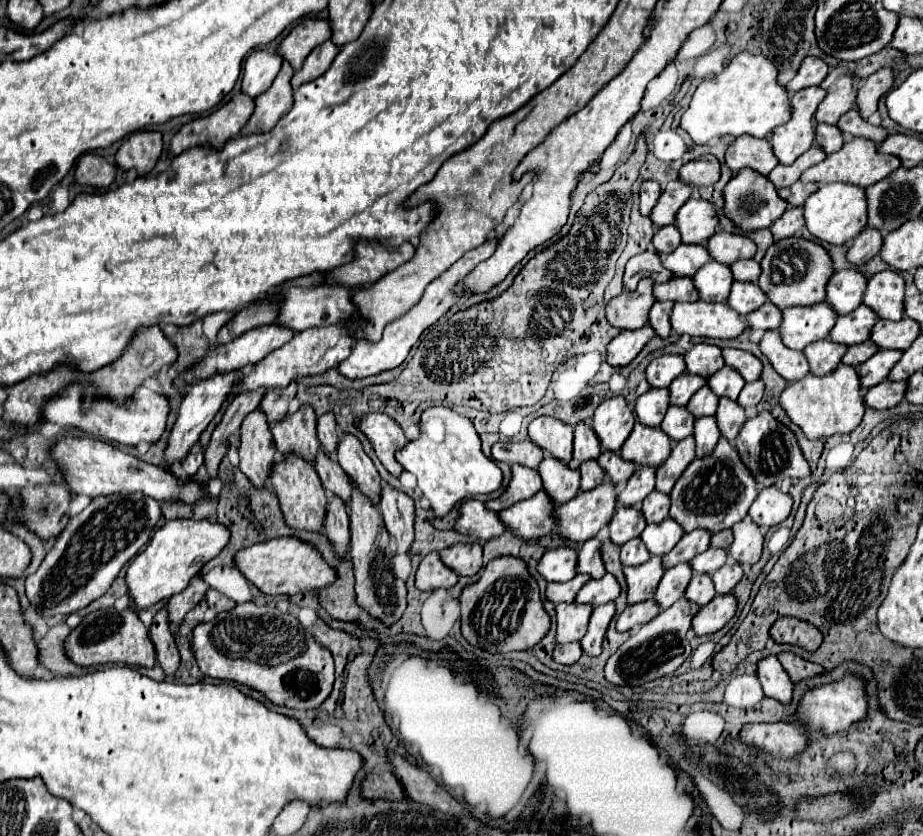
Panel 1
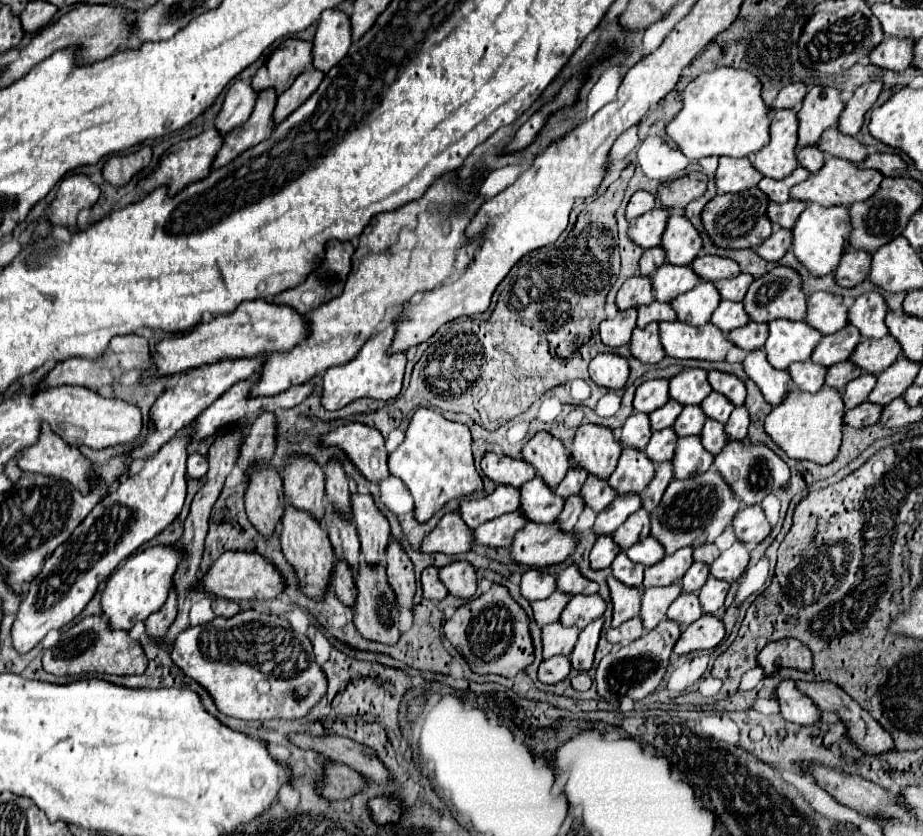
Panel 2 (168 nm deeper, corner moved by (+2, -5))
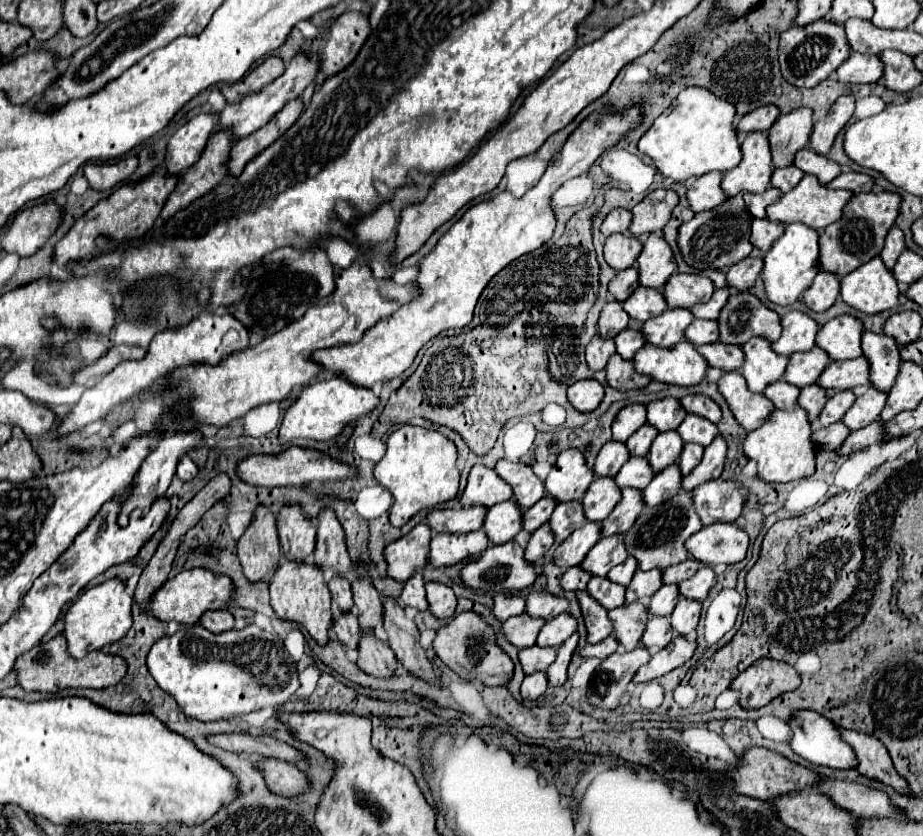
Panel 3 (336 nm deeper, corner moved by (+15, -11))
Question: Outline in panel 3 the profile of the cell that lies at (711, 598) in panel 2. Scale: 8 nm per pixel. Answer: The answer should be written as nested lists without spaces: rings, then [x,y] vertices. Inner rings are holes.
[[[679,599],[679,603],[675,605],[675,609],[671,613],[671,627],[679,635],[685,637],[685,635],[695,631],[697,621],[699,621],[699,613],[701,613],[701,603],[699,601]]]

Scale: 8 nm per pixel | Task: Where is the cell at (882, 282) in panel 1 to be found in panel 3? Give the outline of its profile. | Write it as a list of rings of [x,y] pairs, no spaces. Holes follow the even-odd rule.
[[[841,315],[819,329],[815,347],[823,349],[831,361],[855,359],[861,355],[861,335],[861,321],[851,315]]]

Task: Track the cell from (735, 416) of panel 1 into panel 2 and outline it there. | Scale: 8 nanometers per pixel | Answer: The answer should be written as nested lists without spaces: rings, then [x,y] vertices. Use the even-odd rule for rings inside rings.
[[[706,419],[704,429],[702,429],[702,445],[714,455],[718,455],[722,451],[722,447],[726,445],[726,433],[724,433],[724,425],[720,421]]]

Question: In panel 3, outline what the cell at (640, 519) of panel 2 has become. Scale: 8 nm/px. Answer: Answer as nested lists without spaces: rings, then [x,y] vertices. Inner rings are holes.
[[[613,535],[599,539],[599,543],[589,551],[589,555],[583,559],[579,567],[591,573],[593,577],[605,577],[611,567],[619,565],[625,559],[627,559],[627,551],[623,545],[623,537]]]

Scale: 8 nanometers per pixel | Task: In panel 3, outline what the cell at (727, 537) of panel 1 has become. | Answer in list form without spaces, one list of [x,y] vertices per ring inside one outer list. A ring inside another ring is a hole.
[[[685,559],[683,563],[677,563],[677,565],[673,565],[673,567],[667,567],[667,569],[663,571],[661,581],[663,581],[665,585],[669,585],[669,583],[681,583],[681,581],[693,577],[693,573],[697,573],[699,567],[701,567],[701,563],[697,563],[697,561],[693,561],[693,559]]]

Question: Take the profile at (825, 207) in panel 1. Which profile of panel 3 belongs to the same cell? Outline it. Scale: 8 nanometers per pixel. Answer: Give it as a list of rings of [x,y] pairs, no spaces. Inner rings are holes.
[[[801,223],[787,225],[785,233],[773,243],[773,247],[763,257],[761,279],[765,283],[767,299],[783,307],[795,303],[819,273],[817,259],[819,259],[819,233],[813,231],[811,227],[803,227]]]

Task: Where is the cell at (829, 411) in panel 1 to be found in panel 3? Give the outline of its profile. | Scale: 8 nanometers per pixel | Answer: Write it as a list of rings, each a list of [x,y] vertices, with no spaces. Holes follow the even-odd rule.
[[[801,407],[795,409],[775,409],[765,425],[751,431],[743,443],[743,453],[749,461],[757,463],[757,477],[765,483],[789,483],[795,479],[811,477],[815,473],[815,449],[811,443],[811,423],[807,421],[807,411]]]

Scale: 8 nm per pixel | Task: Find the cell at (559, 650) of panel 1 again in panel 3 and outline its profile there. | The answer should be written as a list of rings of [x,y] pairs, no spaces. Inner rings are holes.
[[[533,673],[523,679],[521,685],[521,699],[537,699],[547,689],[547,677],[545,673]]]

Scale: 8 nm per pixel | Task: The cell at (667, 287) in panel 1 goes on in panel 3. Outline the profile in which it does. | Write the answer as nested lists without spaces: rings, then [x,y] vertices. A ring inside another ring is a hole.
[[[625,329],[625,331],[621,331],[617,337],[615,337],[615,347],[617,347],[617,353],[623,357],[623,359],[627,359],[627,361],[631,361],[633,359],[633,355],[643,347],[643,335],[641,333],[635,333],[633,329]]]

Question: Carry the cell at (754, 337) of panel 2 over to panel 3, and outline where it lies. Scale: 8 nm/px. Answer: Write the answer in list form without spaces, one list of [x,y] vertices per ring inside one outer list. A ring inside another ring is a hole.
[[[709,343],[697,347],[697,351],[703,355],[709,367],[717,367],[723,371],[739,371],[743,363],[743,351],[737,345],[725,345],[725,343]]]

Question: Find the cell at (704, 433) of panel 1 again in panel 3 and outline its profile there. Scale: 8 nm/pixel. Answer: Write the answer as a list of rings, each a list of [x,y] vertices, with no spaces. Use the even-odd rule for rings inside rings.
[[[677,463],[669,465],[665,471],[657,473],[641,495],[645,507],[661,505],[661,503],[665,503],[665,499],[671,499],[673,495],[677,495],[681,489],[681,479],[683,479],[683,475],[679,473]]]

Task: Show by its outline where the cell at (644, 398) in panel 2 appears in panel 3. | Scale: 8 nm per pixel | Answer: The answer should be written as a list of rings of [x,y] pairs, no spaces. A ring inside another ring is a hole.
[[[627,405],[623,407],[613,421],[613,441],[625,443],[639,427],[645,425],[645,405]]]

